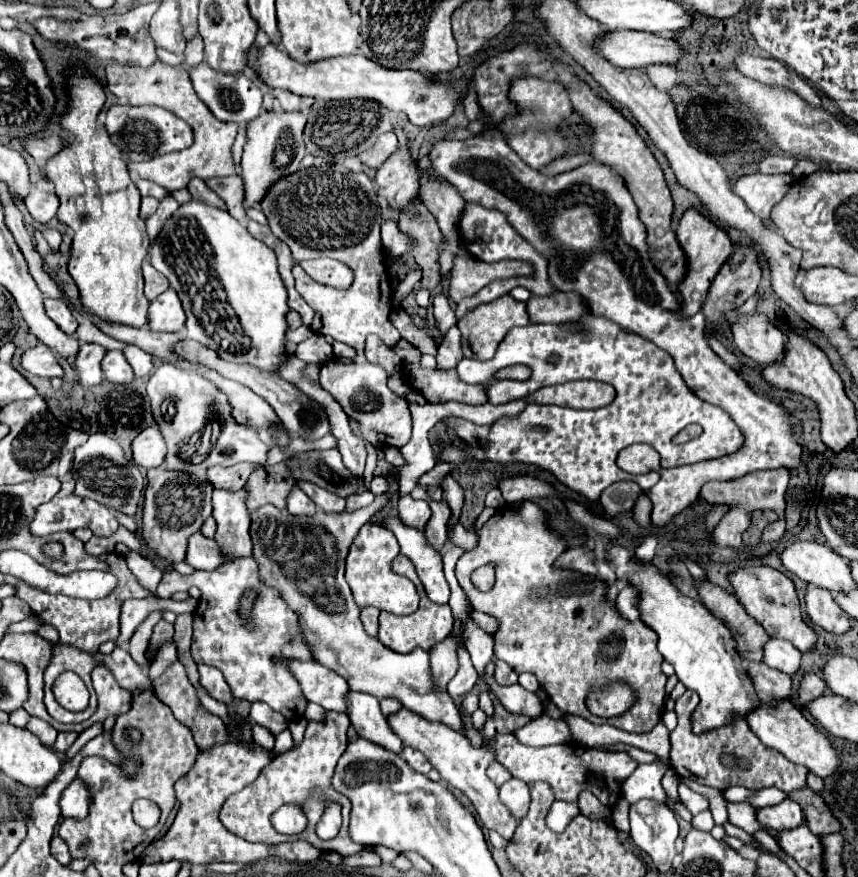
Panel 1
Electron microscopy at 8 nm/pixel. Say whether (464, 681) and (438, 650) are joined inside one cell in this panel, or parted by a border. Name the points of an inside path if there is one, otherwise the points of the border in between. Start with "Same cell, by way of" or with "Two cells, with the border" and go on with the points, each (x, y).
Two cells, with the border (446, 690), (449, 681), (455, 676), (455, 673), (457, 673), (457, 671), (459, 670), (458, 650), (465, 647)

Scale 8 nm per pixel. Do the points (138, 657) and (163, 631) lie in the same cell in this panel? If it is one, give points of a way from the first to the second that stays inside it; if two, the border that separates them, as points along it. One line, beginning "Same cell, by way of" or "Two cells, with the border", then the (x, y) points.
Two cells, with the border (148, 651), (148, 646), (153, 635), (153, 627), (155, 627), (155, 625), (157, 625), (157, 623), (159, 623), (161, 619), (163, 619)

